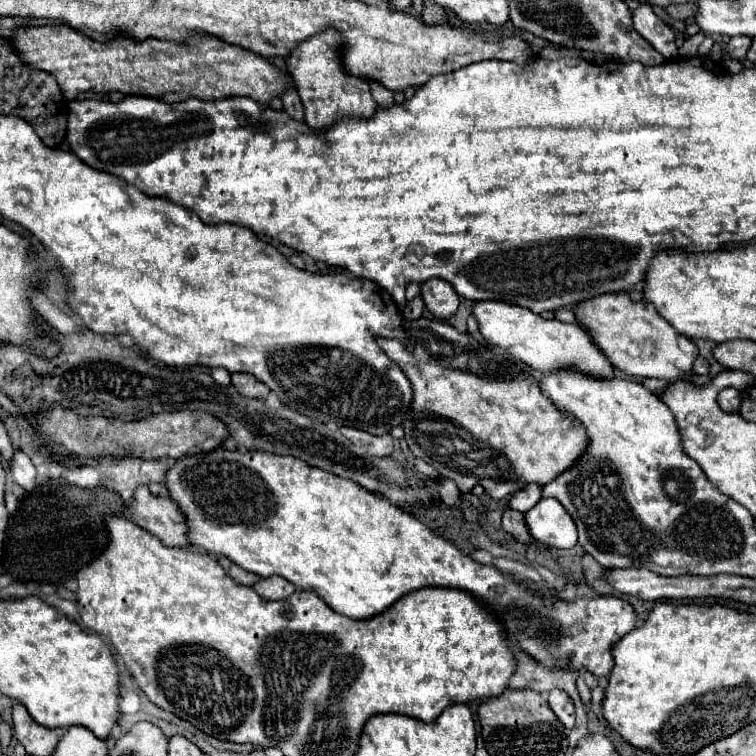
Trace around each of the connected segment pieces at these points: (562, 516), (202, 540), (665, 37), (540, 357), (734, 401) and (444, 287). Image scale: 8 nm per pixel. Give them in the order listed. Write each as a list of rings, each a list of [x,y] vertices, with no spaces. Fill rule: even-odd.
[[[543,498],[525,512],[525,524],[531,538],[549,548],[573,548],[577,544],[575,522],[555,498]]]
[[[217,448],[213,452],[201,452],[201,454],[195,454],[195,456],[187,456],[187,458],[179,458],[167,472],[165,472],[165,484],[167,484],[167,490],[169,490],[169,496],[171,500],[179,506],[181,514],[187,518],[187,540],[191,542],[193,548],[197,550],[205,550],[207,554],[215,556],[225,556],[229,558],[233,564],[241,566],[243,570],[249,570],[253,574],[257,574],[259,578],[267,578],[267,576],[273,576],[273,574],[281,574],[283,578],[287,578],[291,584],[295,584],[297,588],[301,590],[311,590],[315,592],[331,610],[339,612],[339,614],[345,614],[345,616],[351,616],[355,620],[365,620],[365,618],[371,618],[375,614],[381,614],[383,610],[387,610],[395,600],[399,600],[403,594],[407,592],[413,592],[413,590],[419,590],[419,588],[427,588],[427,586],[443,586],[443,588],[459,588],[459,590],[467,590],[471,592],[473,596],[477,596],[481,602],[489,604],[489,608],[499,616],[499,620],[503,622],[505,630],[507,630],[507,638],[517,642],[525,652],[529,652],[535,660],[543,662],[545,666],[565,666],[567,660],[571,660],[571,666],[573,670],[579,670],[579,668],[587,668],[591,674],[595,676],[609,676],[613,666],[615,666],[615,660],[611,656],[611,650],[613,646],[625,636],[629,634],[633,628],[635,628],[635,622],[637,622],[637,614],[633,610],[633,606],[621,598],[613,598],[613,596],[593,596],[593,598],[575,598],[571,602],[561,602],[557,600],[553,608],[545,608],[541,604],[539,598],[531,596],[523,586],[519,586],[517,582],[513,582],[509,576],[505,576],[503,572],[499,572],[495,566],[485,566],[485,564],[479,564],[475,562],[471,556],[463,554],[461,550],[457,550],[451,542],[435,536],[425,524],[421,524],[415,516],[411,516],[409,512],[405,512],[403,508],[387,502],[385,498],[381,498],[379,494],[375,492],[369,492],[365,488],[361,488],[359,484],[355,482],[349,482],[345,478],[339,478],[327,470],[319,470],[319,468],[313,468],[313,466],[307,466],[307,462],[299,460],[299,458],[289,458],[289,456],[279,456],[279,454],[271,454],[271,452],[263,452],[263,450],[253,450],[253,452],[231,452],[231,450],[223,450],[223,448]]]
[[[641,4],[633,12],[633,24],[635,30],[665,58],[675,60],[679,56],[679,50],[675,46],[675,36],[671,26],[667,26],[659,16],[653,14],[653,10],[647,4]]]
[[[475,302],[471,316],[479,324],[481,336],[495,348],[507,352],[509,356],[525,362],[527,366],[549,372],[555,368],[577,368],[587,374],[595,374],[601,378],[613,376],[613,366],[609,360],[593,346],[589,336],[577,328],[575,324],[565,324],[559,320],[545,320],[539,314],[533,314],[521,306],[507,306],[505,302]]]
[[[725,388],[719,398],[717,398],[719,406],[725,410],[725,412],[737,412],[739,404],[741,404],[741,392],[737,388]]]
[[[431,278],[421,286],[421,298],[425,302],[425,308],[437,320],[449,320],[459,306],[459,296],[455,294],[453,286],[439,278]]]

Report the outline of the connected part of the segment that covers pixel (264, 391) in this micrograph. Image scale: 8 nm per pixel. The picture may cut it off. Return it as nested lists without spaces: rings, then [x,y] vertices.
[[[231,374],[233,386],[237,388],[239,394],[249,396],[249,398],[265,398],[269,394],[269,388],[259,382],[253,374]]]

